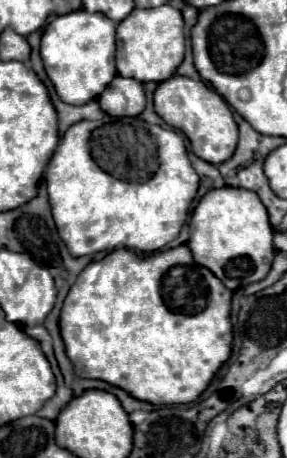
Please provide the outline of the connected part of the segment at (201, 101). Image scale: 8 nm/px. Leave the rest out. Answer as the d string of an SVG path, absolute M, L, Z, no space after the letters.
M174 75L154 91L154 109L168 125L180 129L190 139L190 147L200 159L218 165L232 157L238 143L238 127L226 101L206 83Z

